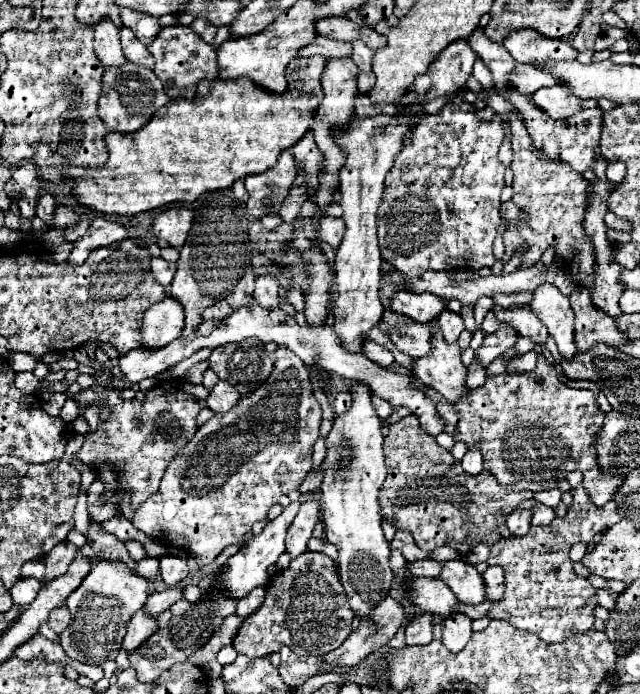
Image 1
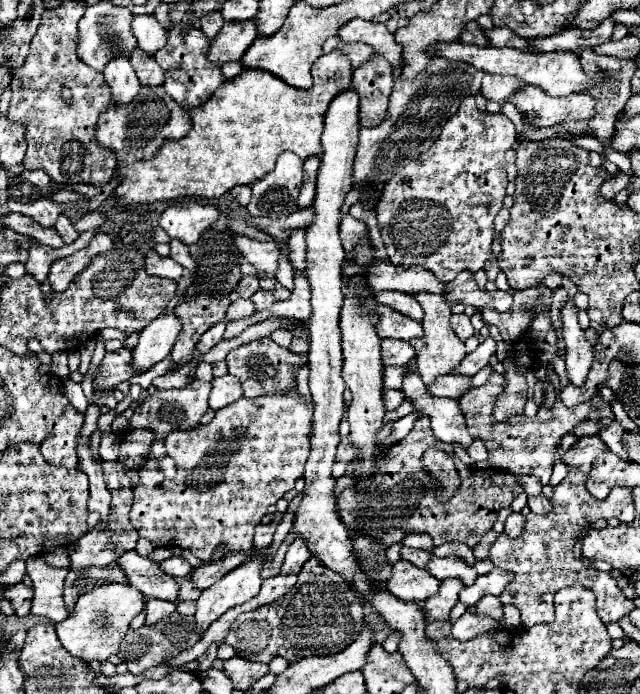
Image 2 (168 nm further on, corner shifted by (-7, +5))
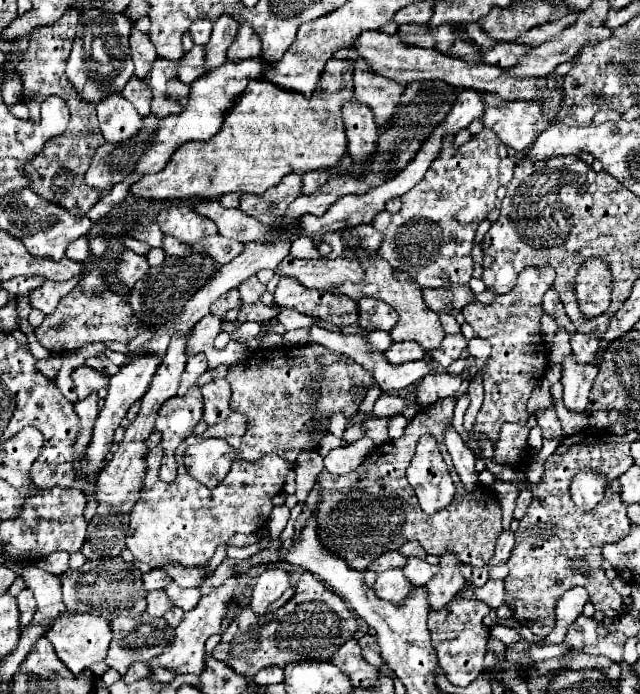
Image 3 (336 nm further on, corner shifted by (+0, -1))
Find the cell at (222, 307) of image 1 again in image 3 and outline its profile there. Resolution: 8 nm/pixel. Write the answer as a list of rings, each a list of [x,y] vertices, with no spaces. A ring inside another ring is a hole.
[[[255,302],[255,304],[243,304],[237,314],[237,320],[239,322],[251,322],[251,320],[253,322],[269,322],[277,314],[279,314],[279,308],[275,304],[267,306],[263,302]]]

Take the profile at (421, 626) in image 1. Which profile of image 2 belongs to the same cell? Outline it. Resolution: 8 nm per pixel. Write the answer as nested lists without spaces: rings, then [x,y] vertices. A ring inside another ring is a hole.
[[[442,580],[440,590],[436,596],[430,596],[424,602],[424,616],[426,622],[440,622],[440,620],[448,620],[450,610],[454,608],[454,604],[458,602],[458,592],[462,590],[462,582],[460,580]]]

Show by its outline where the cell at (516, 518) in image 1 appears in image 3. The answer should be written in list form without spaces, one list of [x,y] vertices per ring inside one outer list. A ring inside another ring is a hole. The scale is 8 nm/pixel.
[[[501,532],[497,546],[495,546],[495,560],[497,562],[507,562],[511,556],[511,548],[513,548],[513,534],[511,532]]]

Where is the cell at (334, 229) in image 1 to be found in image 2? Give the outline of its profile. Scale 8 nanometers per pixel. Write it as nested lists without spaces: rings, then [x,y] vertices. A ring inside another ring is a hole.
[[[344,214],[342,216],[342,222],[340,222],[340,240],[342,240],[344,250],[350,252],[356,246],[356,242],[360,238],[364,238],[364,236],[368,236],[366,224],[362,220],[352,218],[350,214]]]

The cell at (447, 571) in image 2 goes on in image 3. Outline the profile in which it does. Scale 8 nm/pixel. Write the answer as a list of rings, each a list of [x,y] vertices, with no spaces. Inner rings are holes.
[[[407,558],[407,564],[403,566],[405,578],[413,584],[413,586],[423,586],[429,582],[431,578],[431,564],[419,558]]]

